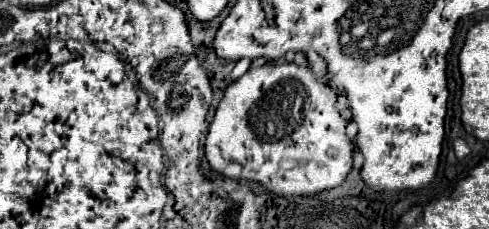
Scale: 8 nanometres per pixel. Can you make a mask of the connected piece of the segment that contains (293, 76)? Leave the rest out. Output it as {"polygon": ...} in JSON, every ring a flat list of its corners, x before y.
{"polygon":[[268,62,260,68,250,68,226,88,224,98,216,108,206,138,206,160,218,174,256,180,280,196,306,196,326,188,336,188,352,170,352,142,346,136,348,122,336,110,336,98,338,92,318,80,308,64]]}

